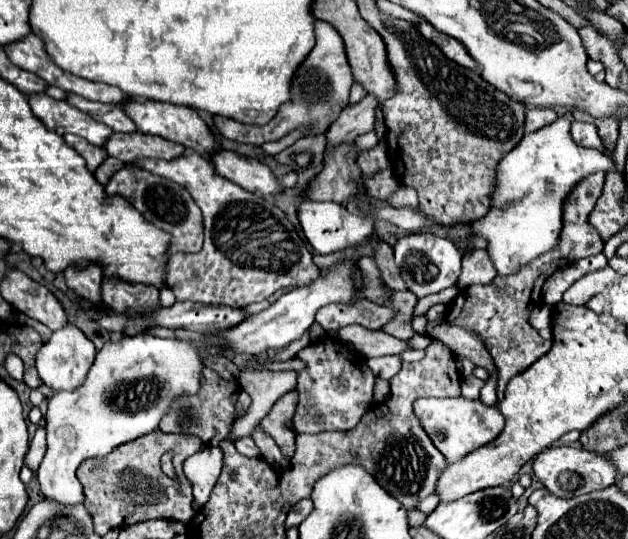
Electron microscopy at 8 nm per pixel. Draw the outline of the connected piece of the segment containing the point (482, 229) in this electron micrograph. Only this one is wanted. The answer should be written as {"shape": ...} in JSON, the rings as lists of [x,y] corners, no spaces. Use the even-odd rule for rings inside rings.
{"shape":[[[556,118],[552,124],[526,134],[522,142],[500,160],[496,190],[492,196],[492,210],[488,216],[476,220],[474,234],[486,236],[488,252],[498,274],[514,274],[520,266],[546,254],[556,246],[560,236],[560,206],[568,190],[580,178],[596,172],[612,172],[612,160],[596,150],[584,150],[570,138],[570,120]]]}

